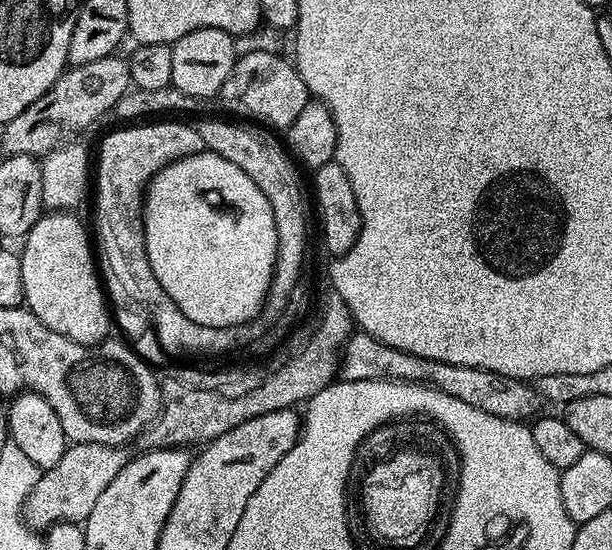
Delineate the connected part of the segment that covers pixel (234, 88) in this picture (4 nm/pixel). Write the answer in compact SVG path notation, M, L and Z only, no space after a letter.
M249 50L246 54L244 51L231 68L231 76L227 76L219 97L238 105L242 119L285 132L311 101L307 84L303 84L303 76L299 76L296 65L286 55L285 58L269 50Z

